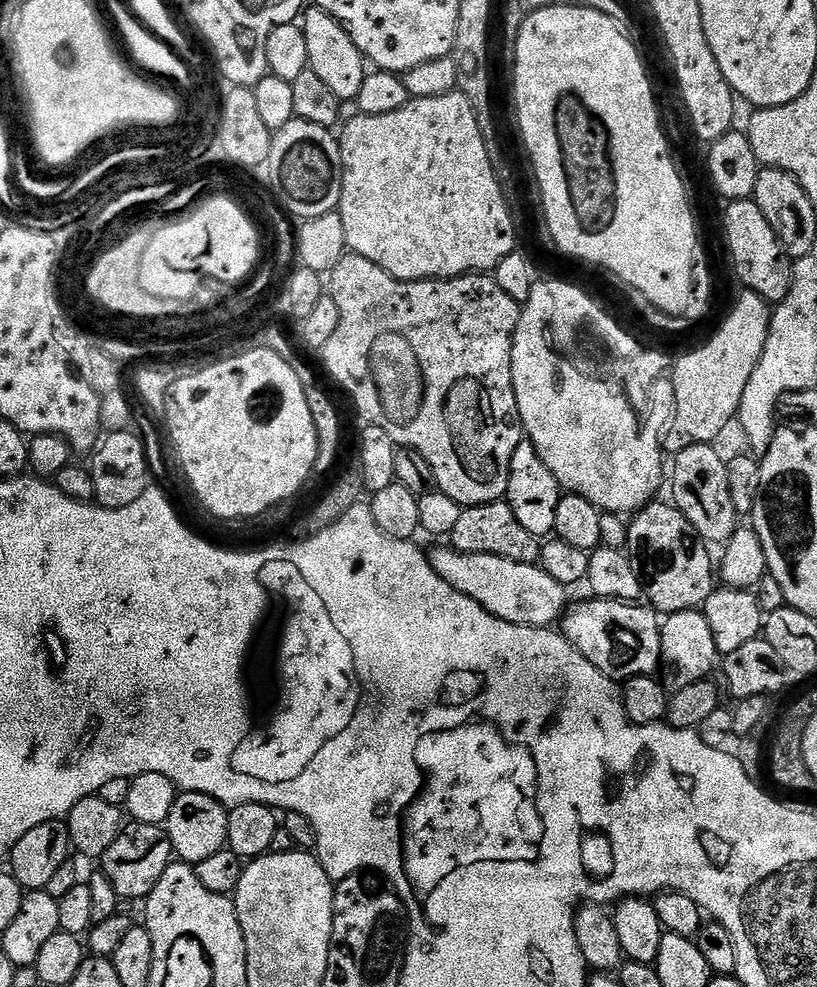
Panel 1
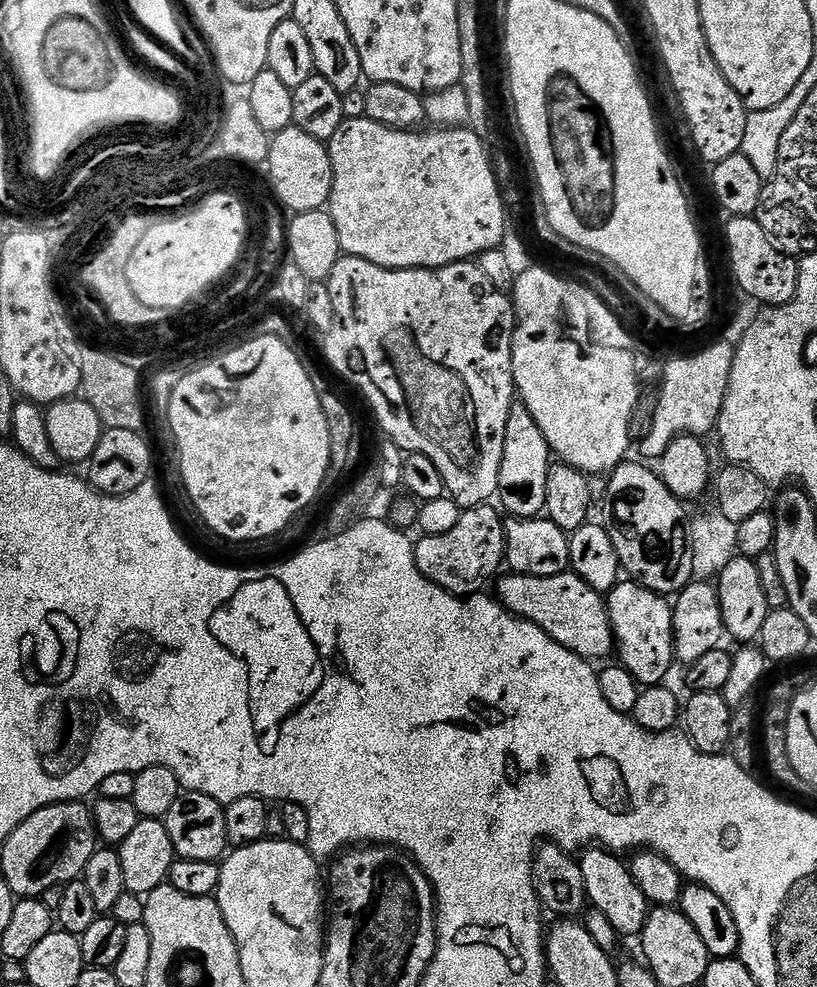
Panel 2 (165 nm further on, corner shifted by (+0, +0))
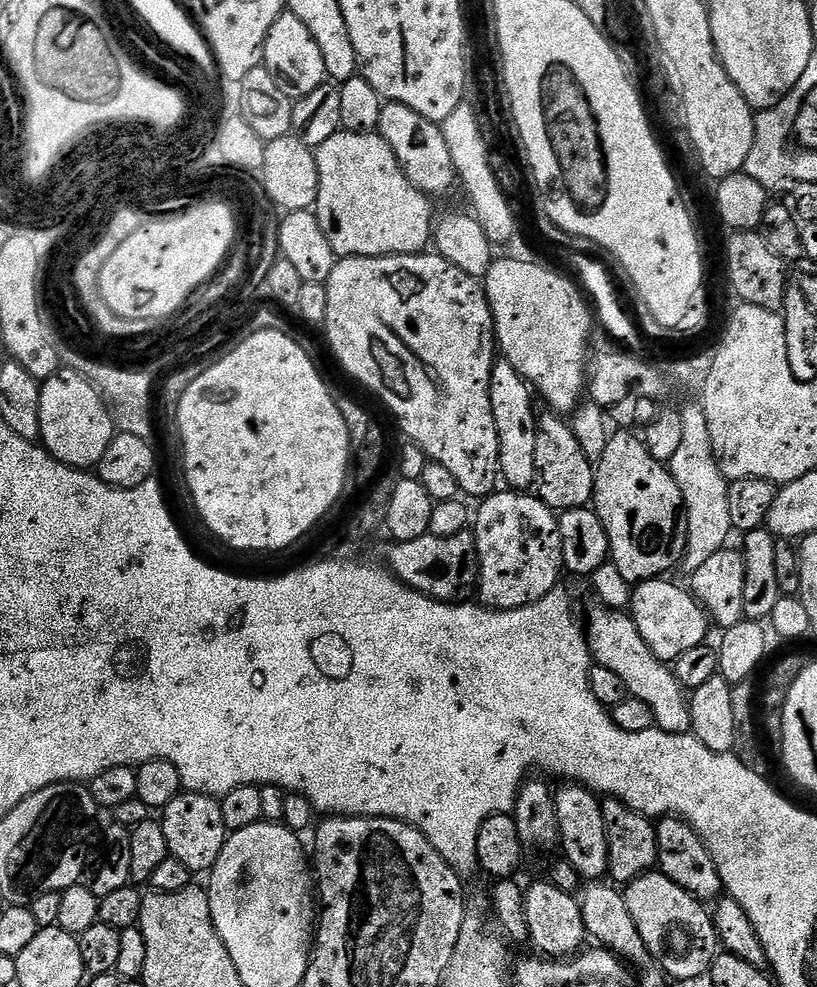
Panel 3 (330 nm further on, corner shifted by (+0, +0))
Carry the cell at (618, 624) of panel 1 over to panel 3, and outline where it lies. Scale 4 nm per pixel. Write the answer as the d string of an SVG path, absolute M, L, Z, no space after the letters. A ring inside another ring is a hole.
M657 578L642 580L630 592L630 615L634 626L638 626L638 634L642 634L642 642L650 646L650 650L658 660L674 662L682 658L688 650L694 650L705 643L710 629L708 613L692 595L687 587L679 588L671 584L671 579Z

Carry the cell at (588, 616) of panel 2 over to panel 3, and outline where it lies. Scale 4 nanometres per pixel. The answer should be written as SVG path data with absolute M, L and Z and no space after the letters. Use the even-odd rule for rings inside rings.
M607 606L599 607L590 609L588 624L586 620L588 650L593 661L618 674L618 678L622 678L626 686L629 697L650 706L656 719L655 727L661 732L669 732L672 736L691 733L692 719L688 709L690 700L685 689L677 682L675 671L665 661L658 660L650 646L642 642L642 634L638 634L638 626L634 626L631 615Z

